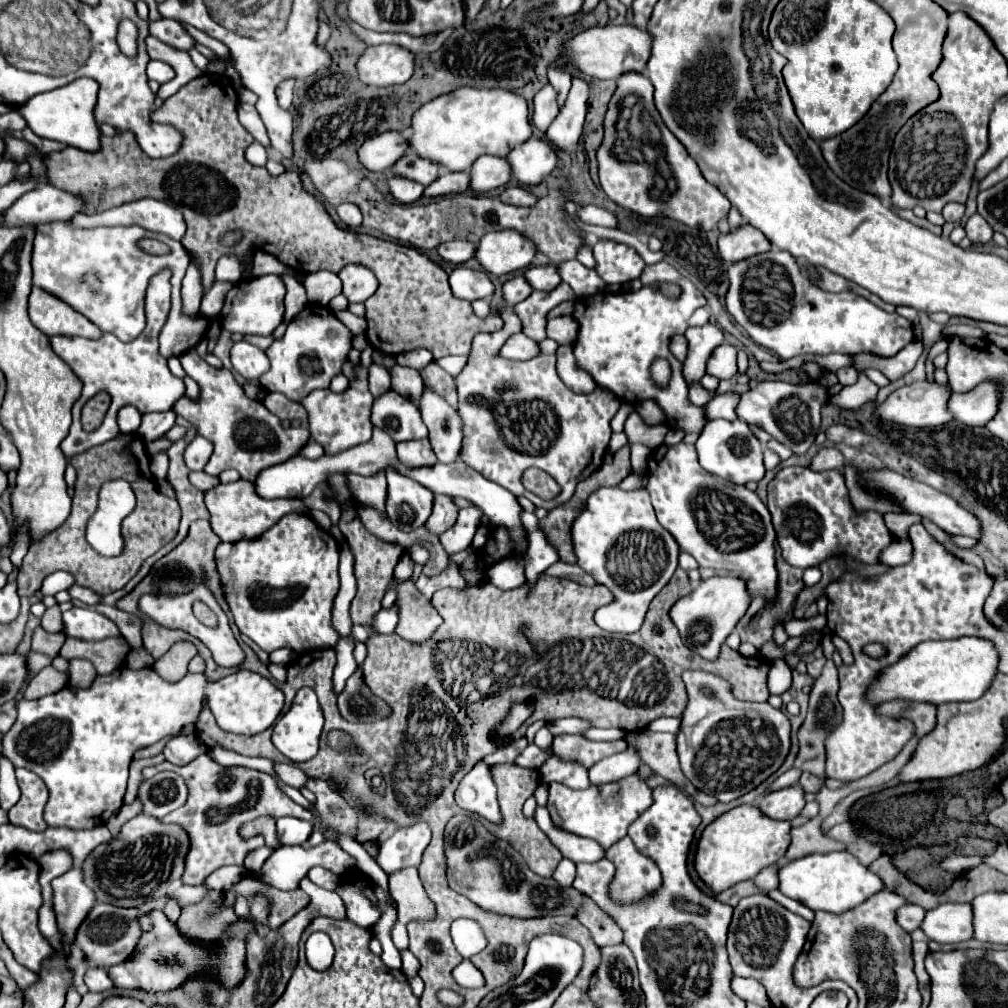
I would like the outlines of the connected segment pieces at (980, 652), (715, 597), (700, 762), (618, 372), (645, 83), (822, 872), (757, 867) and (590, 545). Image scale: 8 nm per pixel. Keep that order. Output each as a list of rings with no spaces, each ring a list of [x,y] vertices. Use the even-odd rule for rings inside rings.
[[[960,638],[944,642],[920,642],[898,662],[886,666],[874,676],[872,684],[866,688],[866,700],[872,706],[880,706],[892,700],[928,702],[934,706],[944,702],[976,700],[984,694],[984,690],[996,676],[996,664],[998,654],[988,640]]]
[[[712,576],[704,580],[698,588],[694,588],[690,596],[680,598],[672,606],[670,616],[678,626],[680,638],[686,644],[686,648],[696,652],[704,660],[716,660],[720,656],[724,640],[730,636],[730,632],[734,630],[736,622],[744,616],[748,606],[750,606],[750,596],[742,580],[738,580],[736,576]]]
[[[688,670],[682,679],[690,698],[678,732],[682,772],[700,792],[712,794],[720,802],[736,800],[780,768],[790,750],[790,720],[768,702],[742,702],[734,696],[720,694],[728,692],[728,688],[720,688],[724,680],[718,676]],[[704,688],[714,696],[706,694]]]
[[[658,262],[654,266],[646,266],[642,276],[642,288],[638,292],[600,292],[588,298],[576,300],[574,318],[580,324],[578,338],[574,342],[574,356],[582,370],[586,370],[600,388],[614,392],[622,402],[640,404],[644,400],[654,400],[666,414],[666,424],[676,430],[684,430],[686,434],[700,434],[708,424],[706,410],[702,406],[694,406],[688,400],[688,386],[682,376],[682,362],[674,358],[670,352],[672,336],[684,334],[688,330],[688,318],[696,308],[706,306],[706,298],[694,284],[680,276],[680,272],[668,262]],[[652,282],[674,282],[682,286],[682,296],[672,300],[652,290]],[[654,358],[668,358],[672,366],[672,378],[668,388],[658,388],[650,380],[650,364]]]
[[[626,72],[616,80],[616,90],[608,102],[608,112],[604,118],[604,138],[596,152],[598,160],[598,176],[602,190],[610,200],[614,200],[618,206],[636,212],[646,218],[670,218],[676,222],[682,222],[690,228],[700,230],[712,230],[716,224],[728,216],[730,202],[722,196],[722,192],[708,184],[694,162],[694,158],[686,152],[686,148],[678,142],[678,138],[664,126],[658,110],[654,108],[654,86],[652,82],[638,72]]]
[[[846,850],[828,852],[828,854],[810,854],[810,856],[798,858],[798,860],[790,860],[784,866],[780,866],[780,870],[778,870],[778,890],[782,894],[786,894],[788,898],[794,898],[794,900],[802,902],[804,906],[808,906],[814,912],[816,910],[828,910],[828,912],[840,914],[840,912],[848,910],[848,908],[852,908],[854,904],[864,902],[868,896],[880,892],[882,888],[884,888],[882,880],[874,872],[870,872],[866,866],[860,866],[860,862]]]
[[[750,804],[736,806],[704,828],[694,856],[696,874],[714,894],[724,892],[742,880],[752,880],[762,868],[784,858],[784,852],[790,844],[788,832],[790,822],[772,820]]]
[[[642,486],[630,492],[620,488],[598,488],[590,494],[582,514],[572,522],[570,538],[576,564],[616,596],[612,604],[596,610],[594,622],[606,632],[638,632],[650,600],[668,584],[678,568],[680,554],[674,536],[656,520],[648,488]]]

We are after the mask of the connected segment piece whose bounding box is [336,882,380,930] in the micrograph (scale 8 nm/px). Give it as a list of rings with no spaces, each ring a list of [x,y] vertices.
[[[346,882],[336,888],[340,898],[346,904],[346,918],[360,928],[372,928],[380,918],[380,906],[372,906],[372,902],[360,892],[360,888],[348,886]]]

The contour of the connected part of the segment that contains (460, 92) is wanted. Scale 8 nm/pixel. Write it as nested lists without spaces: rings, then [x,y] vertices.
[[[458,88],[442,94],[424,104],[412,116],[412,136],[408,146],[420,158],[440,164],[450,172],[464,172],[472,166],[472,160],[482,154],[504,158],[516,144],[526,142],[532,136],[528,122],[528,104],[522,96],[504,90],[476,90]]]

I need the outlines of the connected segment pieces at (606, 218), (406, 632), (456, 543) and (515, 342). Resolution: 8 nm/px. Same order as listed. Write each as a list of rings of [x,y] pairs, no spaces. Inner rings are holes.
[[[584,206],[584,208],[578,208],[578,210],[576,210],[576,218],[582,220],[584,224],[608,226],[608,228],[614,228],[614,226],[616,226],[614,214],[610,214],[610,212],[604,210],[604,208],[598,208],[598,206]]]
[[[412,580],[396,584],[396,606],[398,606],[398,634],[414,644],[426,642],[442,624],[442,616],[430,604],[430,600],[420,594]]]
[[[475,506],[461,508],[456,524],[452,528],[448,528],[444,534],[440,534],[440,542],[450,556],[472,546],[481,516],[481,510]]]
[[[522,332],[518,334],[512,334],[506,344],[504,344],[504,350],[502,350],[502,356],[506,358],[512,358],[512,360],[528,360],[532,356],[538,354],[538,348],[536,348],[536,342],[534,340],[528,340],[528,336],[524,336]]]

